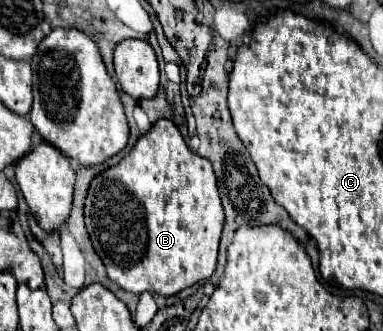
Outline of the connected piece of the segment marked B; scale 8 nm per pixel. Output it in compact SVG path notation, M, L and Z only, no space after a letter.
M169 119L153 123L117 165L99 173L91 181L85 199L85 227L93 249L103 259L109 279L135 295L149 291L171 297L203 279L209 279L217 267L223 219L225 215L211 163L187 147L181 131Z

